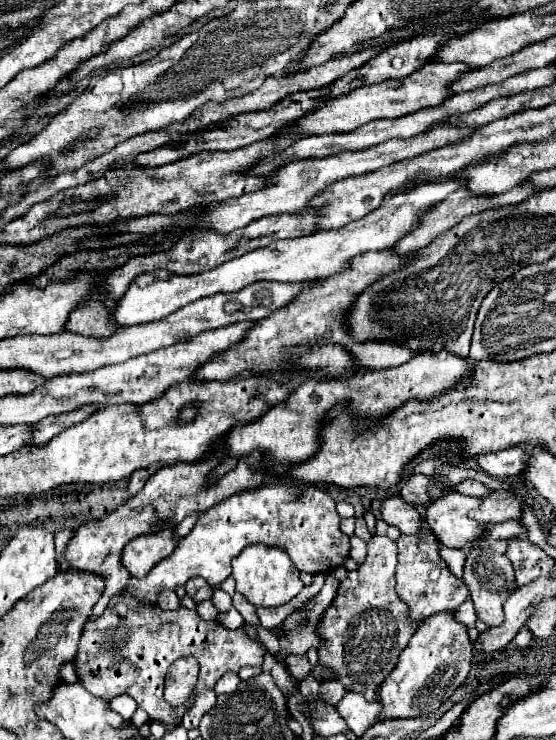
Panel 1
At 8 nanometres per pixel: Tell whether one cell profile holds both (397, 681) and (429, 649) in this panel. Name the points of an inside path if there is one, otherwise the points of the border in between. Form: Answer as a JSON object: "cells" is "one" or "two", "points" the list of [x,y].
{"cells":"one","points":[[407,657]]}

